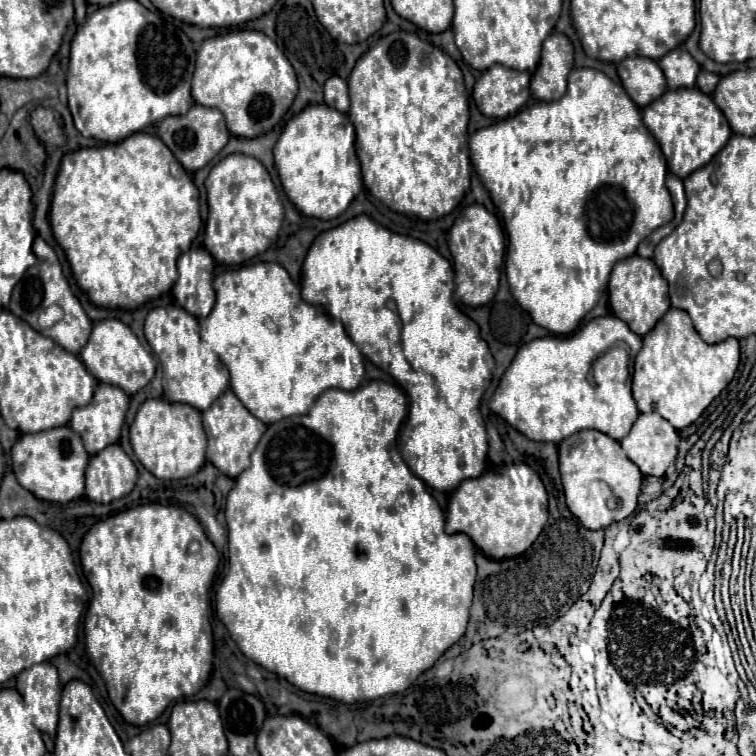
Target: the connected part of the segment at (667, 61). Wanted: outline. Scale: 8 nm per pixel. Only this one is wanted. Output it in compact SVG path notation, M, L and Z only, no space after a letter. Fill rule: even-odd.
M684 46L674 48L674 52L668 52L662 60L658 60L658 66L662 68L662 72L666 76L670 90L696 86L696 76L700 72L700 66L686 52Z

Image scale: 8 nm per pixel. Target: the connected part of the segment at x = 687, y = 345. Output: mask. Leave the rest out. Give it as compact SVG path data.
M670 308L642 342L644 346L634 360L632 398L642 414L658 412L676 430L684 430L700 418L714 398L730 384L740 362L736 338L728 338L720 344L706 344L694 330L690 316L676 308Z

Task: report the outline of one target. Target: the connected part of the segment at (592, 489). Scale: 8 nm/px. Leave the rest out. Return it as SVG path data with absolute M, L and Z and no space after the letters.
M582 430L560 446L560 476L568 510L588 530L608 528L636 510L642 474L632 460L626 460L620 444L598 430Z

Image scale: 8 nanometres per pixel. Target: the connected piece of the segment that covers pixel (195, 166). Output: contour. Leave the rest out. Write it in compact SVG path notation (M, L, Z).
M194 104L186 114L182 116L168 116L158 124L158 138L174 152L174 156L180 160L180 164L186 168L186 172L194 174L202 166L206 166L228 142L228 128L224 122L222 112L216 108L206 108L200 104Z

